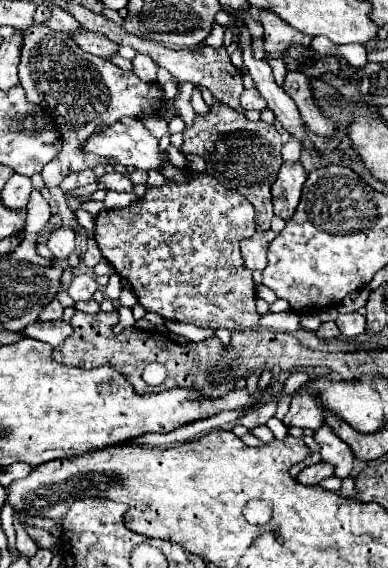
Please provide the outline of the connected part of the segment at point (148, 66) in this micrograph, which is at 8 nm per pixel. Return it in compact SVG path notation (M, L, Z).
M137 55L133 59L133 73L145 83L155 83L157 81L157 67L147 55Z

